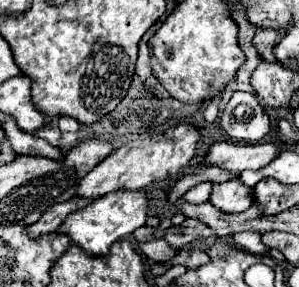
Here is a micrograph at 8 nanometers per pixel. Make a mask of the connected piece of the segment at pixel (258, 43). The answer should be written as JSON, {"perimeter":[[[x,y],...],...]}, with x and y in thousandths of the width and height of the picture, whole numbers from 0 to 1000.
{"perimeter":[[[873,101],[839,136],[839,157],[860,171],[860,185],[873,192],[880,213],[926,213],[920,192],[913,192],[913,157],[940,129],[946,129],[946,115],[926,115],[926,108],[906,108],[906,101]]]}

